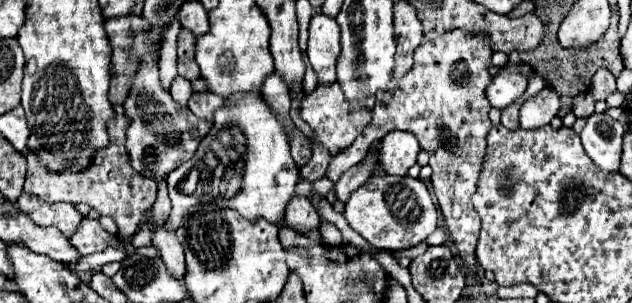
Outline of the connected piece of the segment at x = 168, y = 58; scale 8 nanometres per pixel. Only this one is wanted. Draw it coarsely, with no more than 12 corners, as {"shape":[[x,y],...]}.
{"shape":[[176,20],[162,30],[158,68],[160,84],[170,90],[176,72]]}

